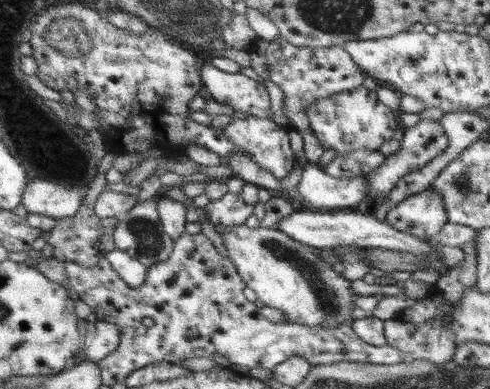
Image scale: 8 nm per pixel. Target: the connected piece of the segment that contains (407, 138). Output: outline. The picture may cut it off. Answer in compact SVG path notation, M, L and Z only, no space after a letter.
M421 119L416 126L406 129L404 139L401 141L401 149L393 155L389 155L381 167L367 174L369 177L369 208L375 199L388 198L403 177L431 163L433 159L437 158L437 154L445 152L447 147L449 147L449 137L447 137L445 129L441 129L437 120Z

